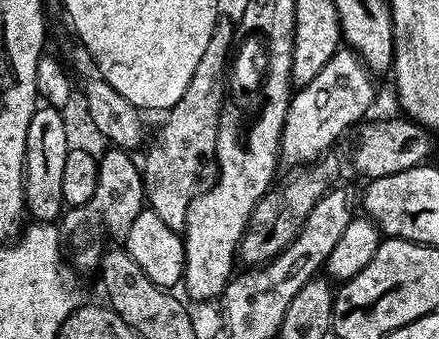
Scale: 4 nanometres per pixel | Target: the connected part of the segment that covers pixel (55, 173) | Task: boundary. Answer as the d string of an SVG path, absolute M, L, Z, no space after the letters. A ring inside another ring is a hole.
M46 104L40 105L29 120L29 132L25 144L23 169L23 201L28 215L36 223L51 224L62 215L65 209L61 192L61 175L65 173L65 156L69 149L67 143L67 122L63 119L64 111Z

